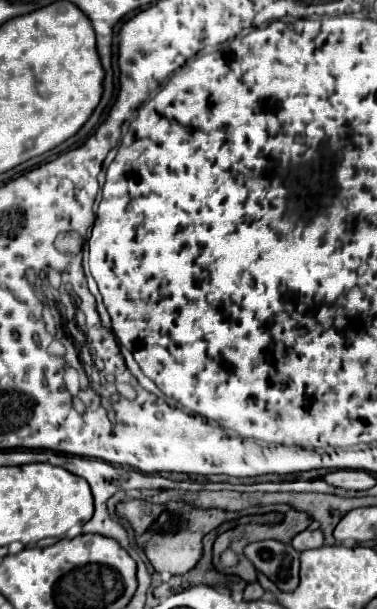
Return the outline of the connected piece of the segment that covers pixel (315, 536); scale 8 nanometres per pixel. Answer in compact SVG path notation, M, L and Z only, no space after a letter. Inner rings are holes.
M306 530L302 534L298 534L292 539L291 542L294 549L298 552L303 552L308 549L320 548L324 544L324 538L322 538L322 530Z

